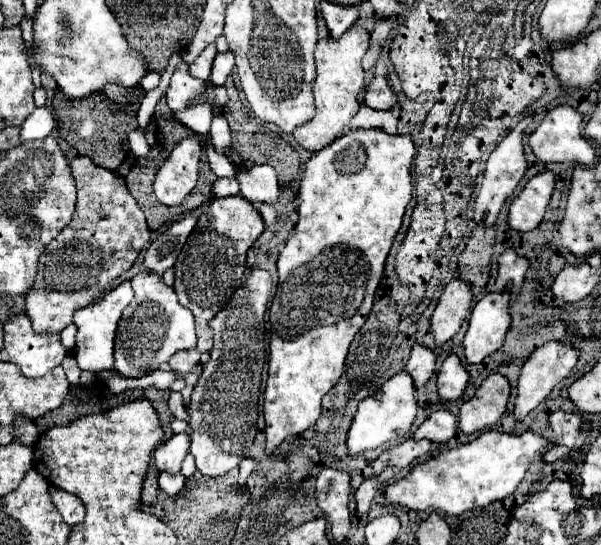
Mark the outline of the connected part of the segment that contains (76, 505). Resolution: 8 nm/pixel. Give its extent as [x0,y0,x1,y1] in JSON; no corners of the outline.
[50,488,84,526]

